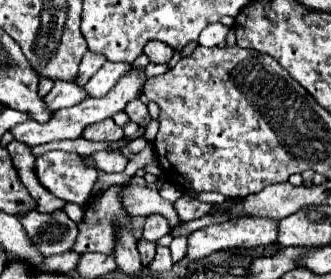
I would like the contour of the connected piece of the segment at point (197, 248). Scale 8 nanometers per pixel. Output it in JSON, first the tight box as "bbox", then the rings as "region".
{"bbox":[185,216,277,260],"region":[[[245,216],[213,224],[189,234],[189,250],[185,260],[199,260],[217,250],[257,248],[277,242],[277,220],[261,216]]]}

